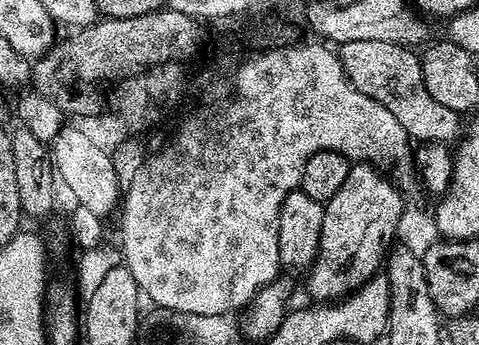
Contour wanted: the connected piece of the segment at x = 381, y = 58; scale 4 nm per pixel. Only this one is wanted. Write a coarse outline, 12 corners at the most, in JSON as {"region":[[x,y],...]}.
{"region":[[338,47],[354,89],[386,105],[409,140],[451,144],[461,116],[438,105],[413,48]]}

